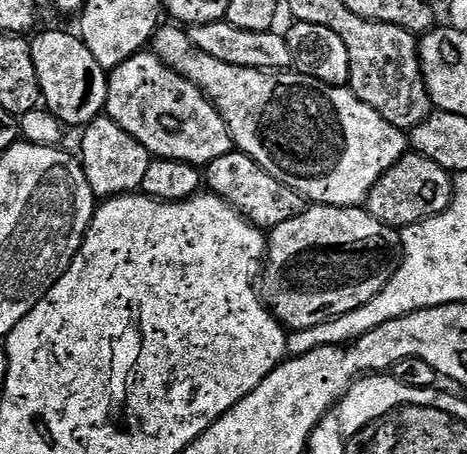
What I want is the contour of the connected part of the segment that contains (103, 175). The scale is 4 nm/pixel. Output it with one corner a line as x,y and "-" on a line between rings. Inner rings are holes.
108,115
95,118
84,126
82,133
85,134
81,137
79,160
87,175
87,183
91,183
94,198
124,197
127,193
138,192
151,160
147,147
143,147
139,139
131,139
131,135

